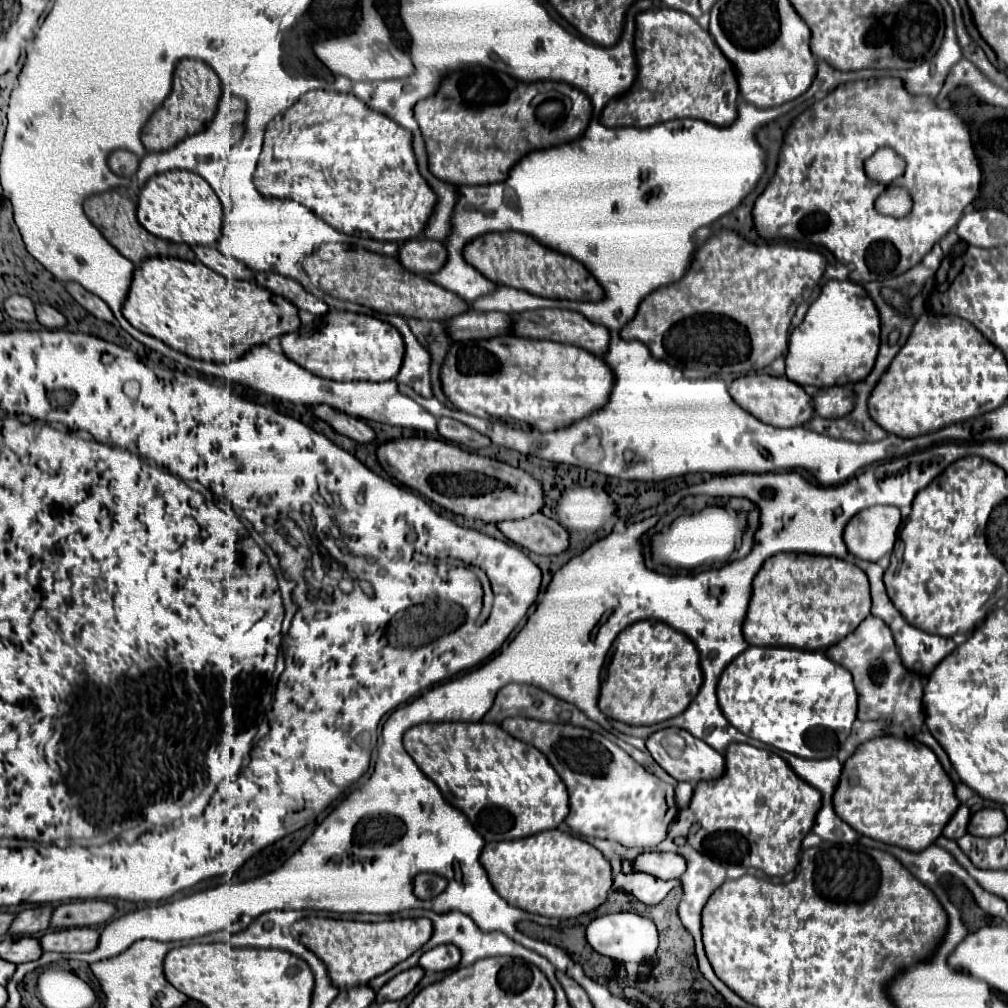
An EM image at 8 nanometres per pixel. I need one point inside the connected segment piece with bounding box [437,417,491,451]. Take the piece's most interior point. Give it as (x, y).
(453, 430)

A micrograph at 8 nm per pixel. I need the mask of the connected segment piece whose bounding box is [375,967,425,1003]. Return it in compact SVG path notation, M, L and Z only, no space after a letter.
M413 967L413 969L407 969L399 975L395 975L391 981L387 981L379 991L377 991L377 997L375 997L375 1003L385 1003L385 1001L401 1001L405 995L409 995L415 985L421 981L423 977L423 969L421 967Z

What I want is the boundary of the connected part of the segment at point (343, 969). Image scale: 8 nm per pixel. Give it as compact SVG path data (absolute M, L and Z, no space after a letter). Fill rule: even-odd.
M307 917L291 927L291 935L299 939L309 951L313 951L327 967L327 975L337 989L349 989L367 985L373 977L383 975L397 963L405 961L417 949L421 949L429 937L433 925L429 919L397 919L383 923L359 923L341 919Z

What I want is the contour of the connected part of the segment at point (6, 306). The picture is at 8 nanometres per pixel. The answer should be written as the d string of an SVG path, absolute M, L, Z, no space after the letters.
M11 295L11 297L7 297L5 303L3 303L3 311L11 319L17 319L17 321L25 321L25 323L35 321L35 307L33 307L31 299L23 297L23 295Z

